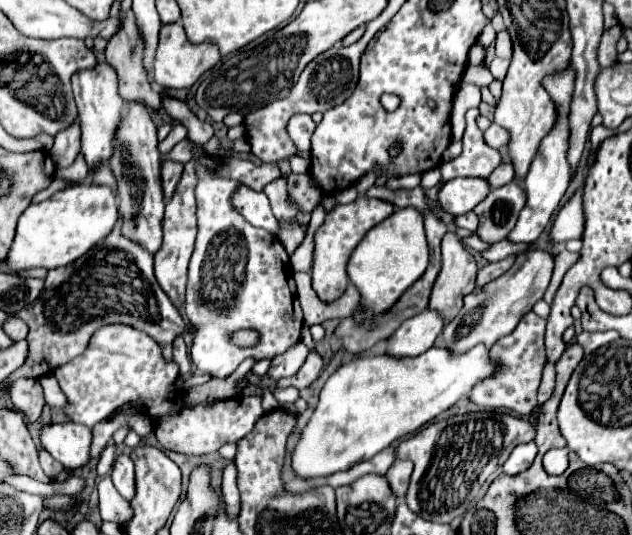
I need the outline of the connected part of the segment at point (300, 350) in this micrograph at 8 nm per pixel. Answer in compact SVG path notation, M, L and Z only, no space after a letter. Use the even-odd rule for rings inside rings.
M298 343L286 353L282 353L282 357L274 357L270 361L270 369L266 375L274 381L278 381L280 377L290 377L302 367L302 363L306 361L306 355L308 355L308 347L304 343Z

